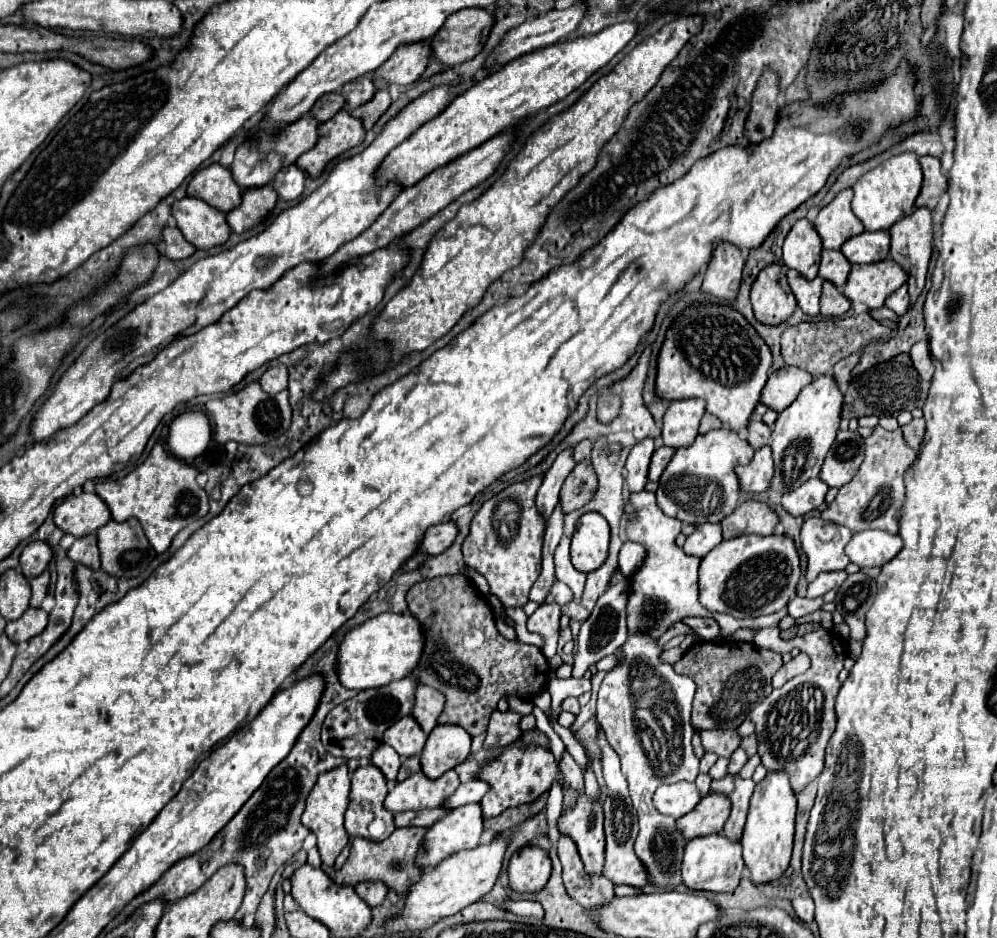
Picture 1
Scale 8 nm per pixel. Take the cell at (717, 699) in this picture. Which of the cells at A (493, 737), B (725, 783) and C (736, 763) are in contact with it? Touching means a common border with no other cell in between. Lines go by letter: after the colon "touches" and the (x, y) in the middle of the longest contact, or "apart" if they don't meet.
A: apart
B: apart
C: apart

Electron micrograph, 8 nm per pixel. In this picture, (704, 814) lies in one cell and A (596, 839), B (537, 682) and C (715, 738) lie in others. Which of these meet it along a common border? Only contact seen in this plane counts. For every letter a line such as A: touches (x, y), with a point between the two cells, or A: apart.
A: apart
B: apart
C: apart

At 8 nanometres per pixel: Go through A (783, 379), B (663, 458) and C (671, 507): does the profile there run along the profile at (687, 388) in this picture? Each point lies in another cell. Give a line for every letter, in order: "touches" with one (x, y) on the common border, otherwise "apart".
A: touches (764, 386)
B: apart
C: touches (733, 430)

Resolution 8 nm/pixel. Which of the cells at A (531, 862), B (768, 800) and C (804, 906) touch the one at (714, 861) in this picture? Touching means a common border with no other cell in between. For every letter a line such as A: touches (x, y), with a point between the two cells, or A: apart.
A: apart
B: touches (742, 856)
C: apart

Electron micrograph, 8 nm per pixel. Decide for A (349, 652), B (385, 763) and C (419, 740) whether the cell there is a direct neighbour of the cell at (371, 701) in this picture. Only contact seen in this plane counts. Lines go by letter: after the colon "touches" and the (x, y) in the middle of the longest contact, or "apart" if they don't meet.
A: touches (383, 685)
B: touches (376, 749)
C: touches (392, 725)

